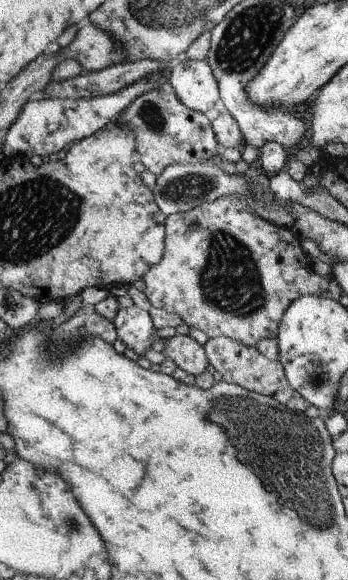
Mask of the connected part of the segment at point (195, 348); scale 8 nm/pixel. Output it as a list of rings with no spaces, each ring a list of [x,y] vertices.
[[[169,332],[165,334],[164,343],[166,343],[164,355],[170,356],[174,364],[188,374],[197,377],[208,368],[209,360],[205,348],[190,335]]]

